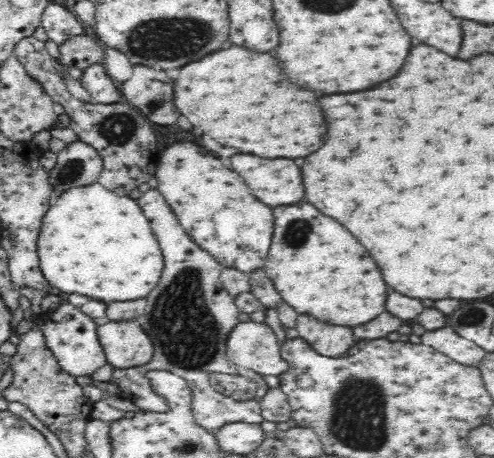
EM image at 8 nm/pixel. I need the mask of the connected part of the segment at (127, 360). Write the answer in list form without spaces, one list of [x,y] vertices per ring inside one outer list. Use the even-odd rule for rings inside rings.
[[[110,321],[100,325],[97,332],[105,355],[114,368],[142,366],[154,356],[151,337],[134,321]]]

